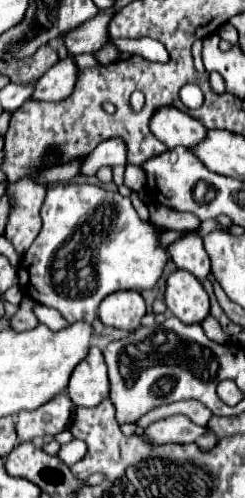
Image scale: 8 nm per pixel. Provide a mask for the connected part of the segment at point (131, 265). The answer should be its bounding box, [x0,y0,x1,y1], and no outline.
[18,183,168,323]

